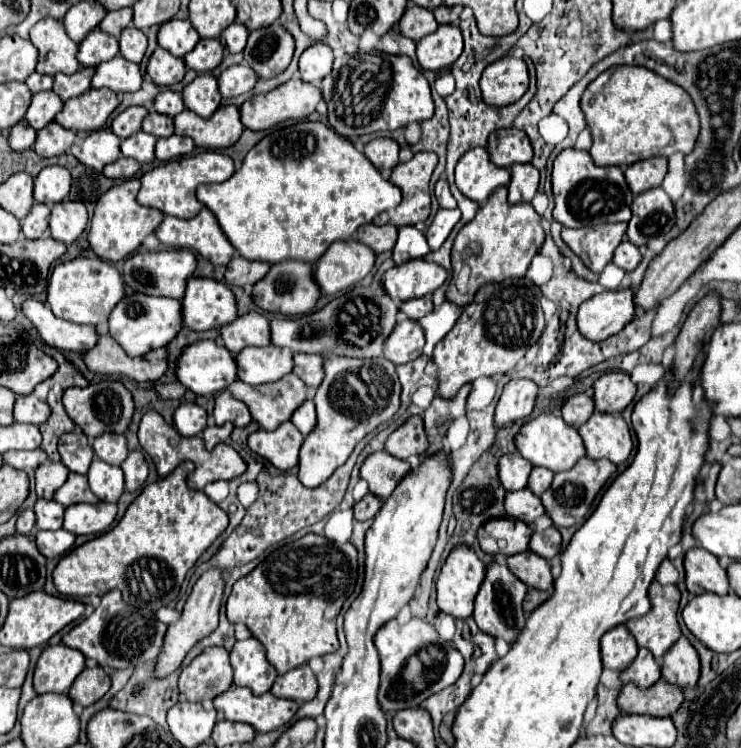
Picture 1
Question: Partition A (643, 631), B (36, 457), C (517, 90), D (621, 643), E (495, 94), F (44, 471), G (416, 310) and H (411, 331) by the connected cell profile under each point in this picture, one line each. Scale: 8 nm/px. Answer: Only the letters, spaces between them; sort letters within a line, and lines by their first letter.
A
B
C E
D
F
G
H

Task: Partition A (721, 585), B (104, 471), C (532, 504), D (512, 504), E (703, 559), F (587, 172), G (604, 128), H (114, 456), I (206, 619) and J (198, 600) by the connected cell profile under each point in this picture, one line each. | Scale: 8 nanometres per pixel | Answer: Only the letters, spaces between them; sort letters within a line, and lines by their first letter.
A E
B
C D
F
G
H
I J

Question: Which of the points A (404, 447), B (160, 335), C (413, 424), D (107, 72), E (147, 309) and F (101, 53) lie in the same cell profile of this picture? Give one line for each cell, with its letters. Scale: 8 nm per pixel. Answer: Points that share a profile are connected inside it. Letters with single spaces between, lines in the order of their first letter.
A C
B E
D
F

